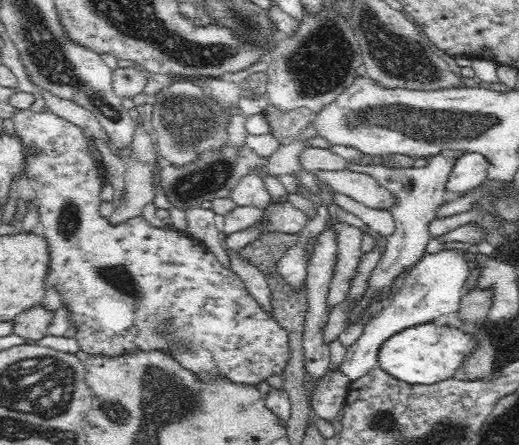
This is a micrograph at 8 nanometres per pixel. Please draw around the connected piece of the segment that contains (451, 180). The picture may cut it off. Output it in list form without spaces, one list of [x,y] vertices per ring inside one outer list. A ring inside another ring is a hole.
[[[476,151],[460,152],[453,156],[453,163],[447,172],[445,188],[450,196],[457,196],[476,190],[488,180],[485,156]]]

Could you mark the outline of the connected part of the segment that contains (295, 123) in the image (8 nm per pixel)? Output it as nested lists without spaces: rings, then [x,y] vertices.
[[[270,105],[264,116],[270,126],[270,134],[275,136],[281,144],[292,144],[295,138],[291,137],[298,134],[308,124],[308,120],[316,114],[306,107],[281,110],[275,105]]]

